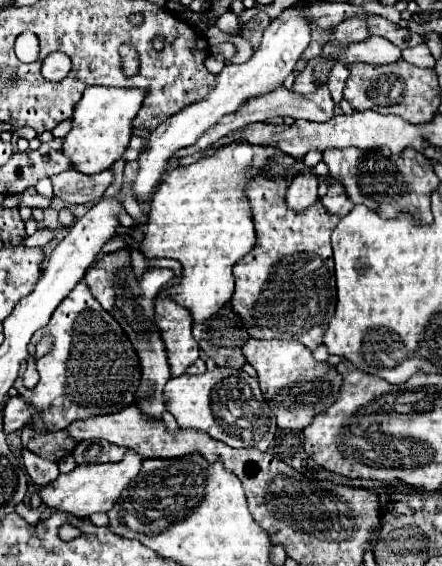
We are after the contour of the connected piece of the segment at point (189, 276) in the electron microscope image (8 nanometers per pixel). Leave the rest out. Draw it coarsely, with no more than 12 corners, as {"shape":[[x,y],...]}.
{"shape":[[236,142],[164,174],[146,258],[182,264],[172,296],[204,322],[256,244],[250,168],[296,158]]}

